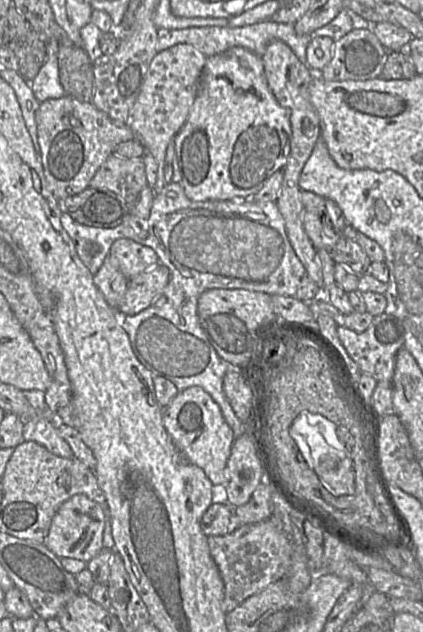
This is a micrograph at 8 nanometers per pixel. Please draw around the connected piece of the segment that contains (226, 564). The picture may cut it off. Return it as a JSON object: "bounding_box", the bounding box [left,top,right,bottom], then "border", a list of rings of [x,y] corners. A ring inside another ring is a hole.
{"bounding_box":[207,516,292,613],"border":[[[270,516],[261,522],[242,525],[226,535],[208,536],[207,542],[223,580],[224,597],[221,608],[225,613],[282,579],[291,566],[292,535],[288,534],[280,517]]]}

